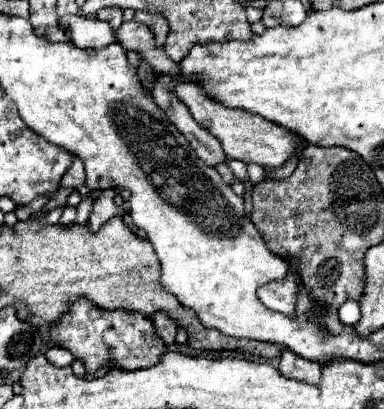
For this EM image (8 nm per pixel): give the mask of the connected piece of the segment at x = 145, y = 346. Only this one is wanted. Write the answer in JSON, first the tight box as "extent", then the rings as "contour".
{"extent":[50,300,166,372],"contour":[[[76,300],[72,308],[64,316],[60,316],[58,322],[50,324],[50,340],[66,348],[74,354],[76,360],[80,360],[88,372],[94,372],[106,364],[112,364],[112,368],[124,368],[124,370],[138,370],[148,368],[152,364],[158,364],[162,356],[166,354],[164,340],[156,334],[156,328],[150,318],[146,318],[140,312],[128,312],[128,310],[104,310],[90,304],[90,300]]]}

